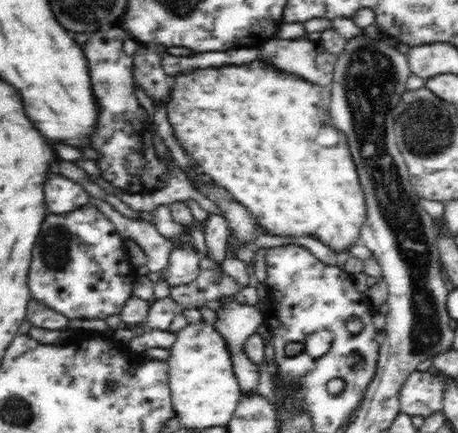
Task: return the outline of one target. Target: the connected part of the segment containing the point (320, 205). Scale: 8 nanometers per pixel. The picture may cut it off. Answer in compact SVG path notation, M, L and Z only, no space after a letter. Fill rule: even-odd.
M261 59L247 63L247 65L223 65L223 67L211 67L211 69L195 69L191 73L181 73L173 77L173 93L167 103L167 119L173 127L173 133L177 141L183 145L183 149L193 157L193 161L201 167L205 173L217 185L223 185L229 189L230 196L244 205L257 220L257 224L265 228L269 233L279 236L317 236L318 240L328 245L331 250L349 251L355 243L359 242L360 231L366 220L367 210L363 188L361 187L357 166L353 162L348 141L340 129L332 122L330 114L331 87L319 86L310 81L305 81L291 73L283 73L279 69L273 69L265 65Z

